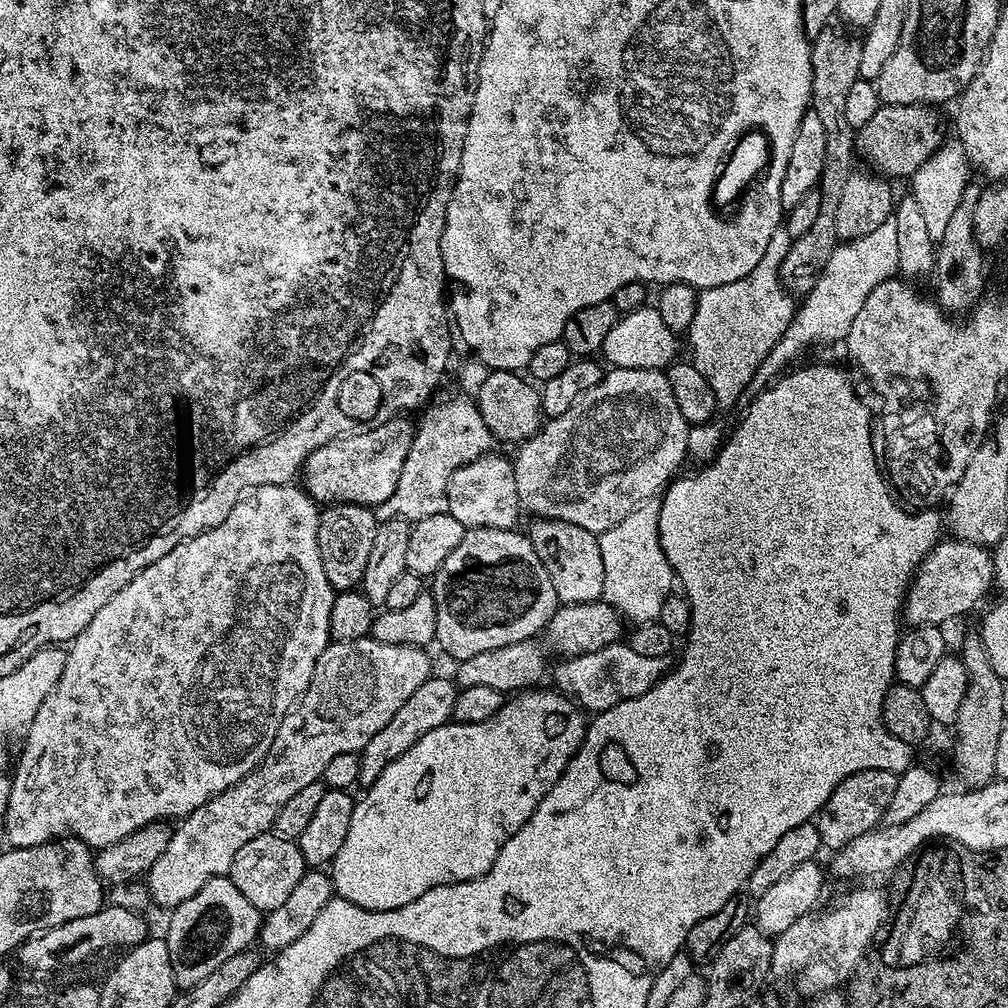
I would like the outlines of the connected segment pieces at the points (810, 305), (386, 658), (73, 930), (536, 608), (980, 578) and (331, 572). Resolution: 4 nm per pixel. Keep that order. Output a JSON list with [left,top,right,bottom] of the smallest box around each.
[[743,219,898,398],[146,638,433,910],[14,903,149,972],[430,528,558,662],[904,539,994,626],[316,504,378,593]]

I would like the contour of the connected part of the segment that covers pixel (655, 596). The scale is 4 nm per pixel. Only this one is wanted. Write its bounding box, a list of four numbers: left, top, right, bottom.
[599,498,674,625]

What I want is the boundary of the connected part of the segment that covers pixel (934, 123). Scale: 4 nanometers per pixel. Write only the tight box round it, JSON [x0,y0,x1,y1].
[856,104,940,178]

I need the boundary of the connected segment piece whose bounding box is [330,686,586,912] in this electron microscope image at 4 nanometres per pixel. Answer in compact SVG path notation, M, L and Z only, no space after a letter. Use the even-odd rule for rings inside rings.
M536 686L505 699L498 714L486 718L486 722L470 722L469 724L449 722L438 726L438 730L430 730L422 734L422 738L418 738L418 742L414 742L414 746L410 746L406 754L394 758L394 762L390 762L386 770L378 774L376 781L367 785L365 792L368 793L356 800L354 814L350 818L350 830L346 834L346 842L342 842L342 850L338 850L338 854L332 859L330 865L332 886L339 899L354 902L354 906L362 906L368 912L394 910L414 902L422 894L426 894L426 890L443 884L457 884L463 880L473 880L479 876L485 876L490 871L502 846L528 821L530 814L534 814L538 802L542 802L542 798L546 798L554 782L558 782L558 778L572 761L572 755L580 748L580 741L584 739L585 713L563 692L559 690L547 692L542 687Z

